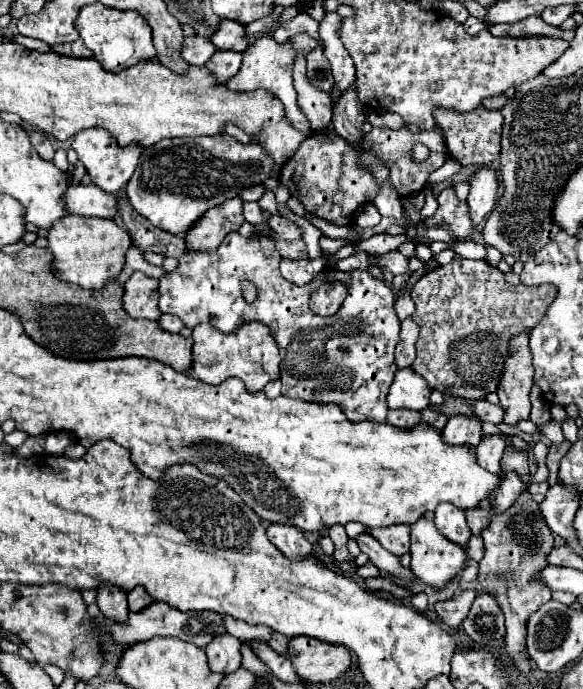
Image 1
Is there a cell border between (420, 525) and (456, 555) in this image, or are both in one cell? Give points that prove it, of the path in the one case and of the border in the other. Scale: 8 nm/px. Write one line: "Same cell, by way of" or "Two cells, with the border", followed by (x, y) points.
Same cell, by way of (439, 545)

